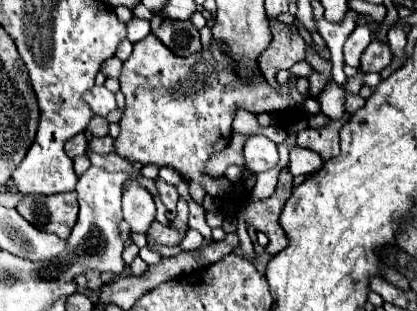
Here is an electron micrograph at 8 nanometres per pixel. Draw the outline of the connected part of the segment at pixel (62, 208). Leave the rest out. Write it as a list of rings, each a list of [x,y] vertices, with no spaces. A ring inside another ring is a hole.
[[[77,192],[55,196],[23,196],[17,210],[25,220],[35,224],[35,228],[67,240],[77,222]]]

